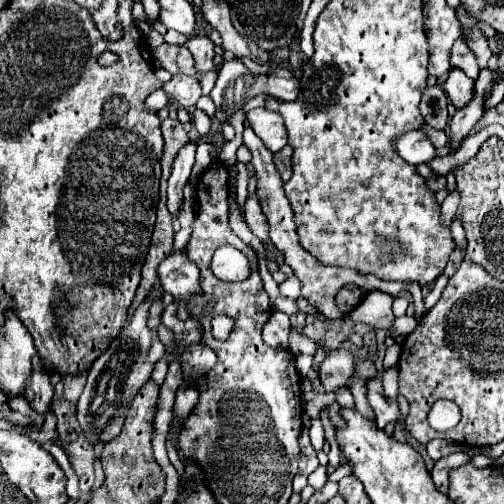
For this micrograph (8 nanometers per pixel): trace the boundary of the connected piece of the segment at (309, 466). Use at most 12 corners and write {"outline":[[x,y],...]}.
{"outline":[[304,417],[300,435],[300,465],[294,491],[300,493],[308,475],[318,467],[316,451],[308,439],[310,417]]}

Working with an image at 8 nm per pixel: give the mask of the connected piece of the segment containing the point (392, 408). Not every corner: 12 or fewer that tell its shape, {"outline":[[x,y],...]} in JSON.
{"outline":[[380,375],[368,381],[368,401],[378,429],[400,421],[400,407],[388,401]]}

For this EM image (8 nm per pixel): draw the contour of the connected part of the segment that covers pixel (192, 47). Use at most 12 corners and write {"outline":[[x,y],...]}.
{"outline":[[192,37],[186,47],[194,55],[200,75],[214,67],[214,43]]}

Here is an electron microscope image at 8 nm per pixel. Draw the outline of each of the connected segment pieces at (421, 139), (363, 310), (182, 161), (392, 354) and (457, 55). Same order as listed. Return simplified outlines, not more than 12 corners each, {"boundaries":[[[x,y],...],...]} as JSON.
{"boundaries":[[[420,131],[394,139],[410,165],[430,163],[434,145]],[[368,291],[350,313],[372,329],[390,329],[392,295]],[[196,143],[180,147],[168,179],[168,211],[174,219],[182,205],[196,155]],[[396,343],[387,347],[384,369],[398,364],[402,347]],[[464,39],[450,49],[452,69],[478,79],[478,63]]]}

